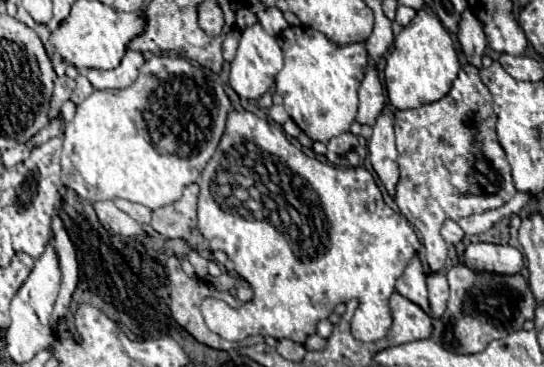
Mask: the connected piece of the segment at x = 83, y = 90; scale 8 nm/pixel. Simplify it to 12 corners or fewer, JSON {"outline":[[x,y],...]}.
{"outline":[[79,74],[71,100],[79,104],[93,92],[93,86]]}

